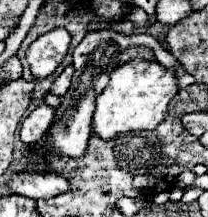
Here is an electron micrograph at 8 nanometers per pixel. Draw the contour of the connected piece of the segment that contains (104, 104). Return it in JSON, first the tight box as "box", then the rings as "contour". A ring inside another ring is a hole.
{"box":[93,58,177,140],"contour":[[[135,58],[127,64],[121,64],[107,84],[107,88],[97,96],[97,108],[93,114],[93,132],[103,138],[111,140],[125,132],[137,130],[155,130],[159,122],[163,122],[169,100],[177,94],[177,80],[173,72],[165,70],[157,60],[143,60]]]}

